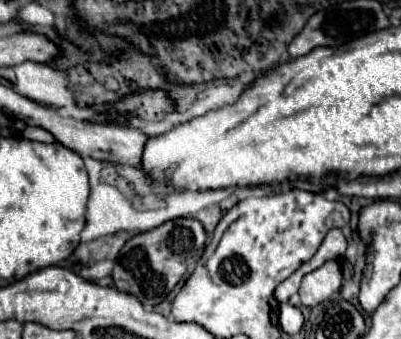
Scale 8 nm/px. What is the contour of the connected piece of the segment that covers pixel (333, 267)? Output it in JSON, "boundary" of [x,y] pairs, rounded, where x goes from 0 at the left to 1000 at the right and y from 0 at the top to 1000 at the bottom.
{"boundary":[[[838,767],[813,773],[803,791],[763,808],[748,844],[748,879],[758,903],[793,903],[813,879],[823,879],[853,838],[848,779]]]}

